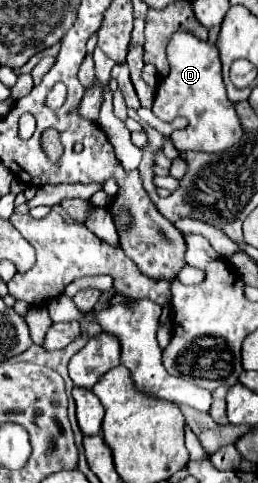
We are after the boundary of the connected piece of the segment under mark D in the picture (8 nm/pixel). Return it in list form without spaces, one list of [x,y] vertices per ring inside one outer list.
[[[174,33],[172,41],[168,43],[168,63],[170,75],[162,79],[152,111],[162,121],[174,121],[176,117],[186,117],[188,125],[180,131],[170,135],[172,143],[180,153],[194,149],[194,151],[226,151],[242,137],[240,119],[234,111],[234,105],[226,97],[226,89],[222,83],[222,65],[218,59],[218,49],[210,43],[198,41],[190,33]]]

